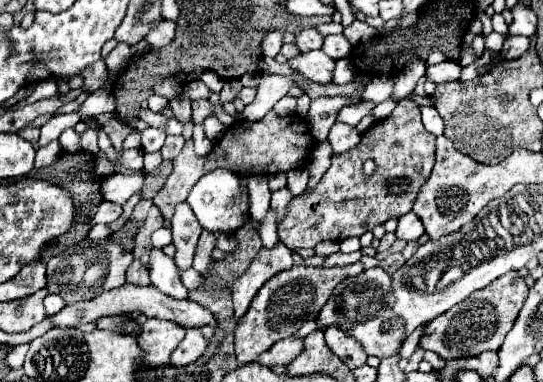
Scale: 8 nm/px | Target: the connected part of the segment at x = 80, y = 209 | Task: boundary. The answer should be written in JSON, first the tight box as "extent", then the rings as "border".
{"extent":[27,150,103,228],"border":[[[79,150],[79,152],[73,152],[73,154],[63,152],[55,164],[41,168],[41,170],[31,170],[27,176],[57,184],[71,194],[73,204],[75,204],[75,228],[89,226],[95,212],[97,212],[97,206],[103,202],[103,196],[99,192],[99,186],[101,186],[103,180],[101,180],[101,176],[95,174],[95,156],[91,152],[85,152],[85,150]]]}

